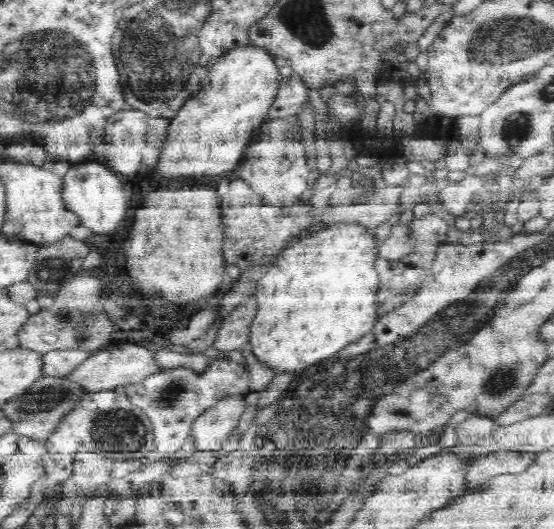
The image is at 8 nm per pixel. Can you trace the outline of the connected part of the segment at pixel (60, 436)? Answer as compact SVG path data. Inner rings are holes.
M114 390L90 391L84 402L74 408L58 428L46 439L49 452L43 459L44 473L49 482L63 482L74 470L78 452L98 452L100 456L112 456L114 460L144 458L154 448L152 419L140 407L132 404L128 395Z

